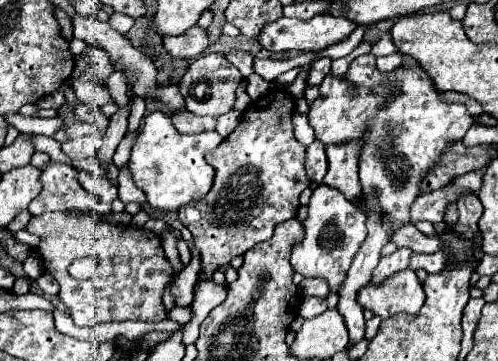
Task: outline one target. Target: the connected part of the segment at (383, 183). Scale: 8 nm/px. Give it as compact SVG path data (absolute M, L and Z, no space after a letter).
M362 54L350 62L344 80L332 74L322 80L320 98L310 104L308 122L314 128L316 140L322 144L348 144L352 140L362 140L358 152L358 174L370 210L366 218L368 236L340 284L340 300L336 306L346 322L350 340L356 344L364 338L366 324L356 294L372 278L372 270L380 262L382 246L392 240L396 228L410 222L410 206L420 194L422 180L440 162L448 146L464 138L474 120L464 104L440 98L434 80L424 68L404 66L392 72L380 72L376 68L376 56Z

